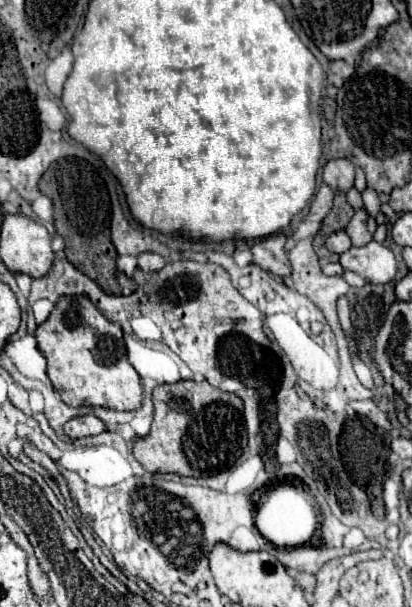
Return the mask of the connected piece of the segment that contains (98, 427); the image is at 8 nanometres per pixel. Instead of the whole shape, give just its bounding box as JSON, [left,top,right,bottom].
[65,414,105,438]

